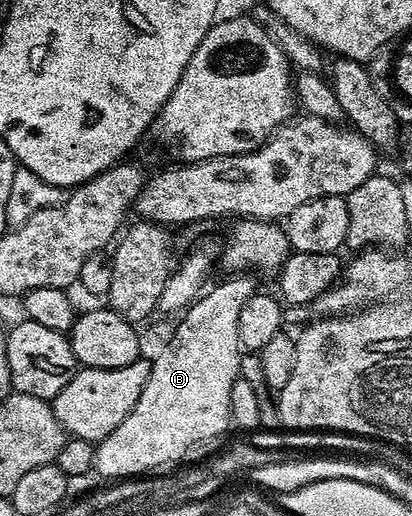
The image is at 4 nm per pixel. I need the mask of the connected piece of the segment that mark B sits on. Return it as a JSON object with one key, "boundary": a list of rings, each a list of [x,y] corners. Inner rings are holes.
{"boundary":[[[228,274],[223,277],[225,280],[220,280],[216,285],[209,287],[207,291],[196,297],[187,308],[184,309],[179,317],[180,325],[172,332],[172,337],[168,340],[168,345],[161,350],[152,360],[152,369],[146,378],[146,386],[142,386],[142,394],[138,394],[138,402],[134,402],[134,406],[130,410],[130,414],[126,414],[126,418],[122,418],[122,422],[113,432],[104,440],[96,444],[96,463],[95,471],[101,472],[104,476],[112,476],[108,478],[140,478],[145,474],[155,473],[163,464],[172,464],[175,460],[180,460],[195,444],[200,444],[203,440],[212,440],[215,436],[223,434],[232,424],[232,411],[230,410],[230,390],[234,387],[234,382],[241,379],[240,372],[240,355],[242,349],[240,339],[238,338],[238,318],[242,315],[242,306],[246,306],[246,302],[250,302],[252,296],[257,295],[256,288],[257,277],[252,274]]]}

